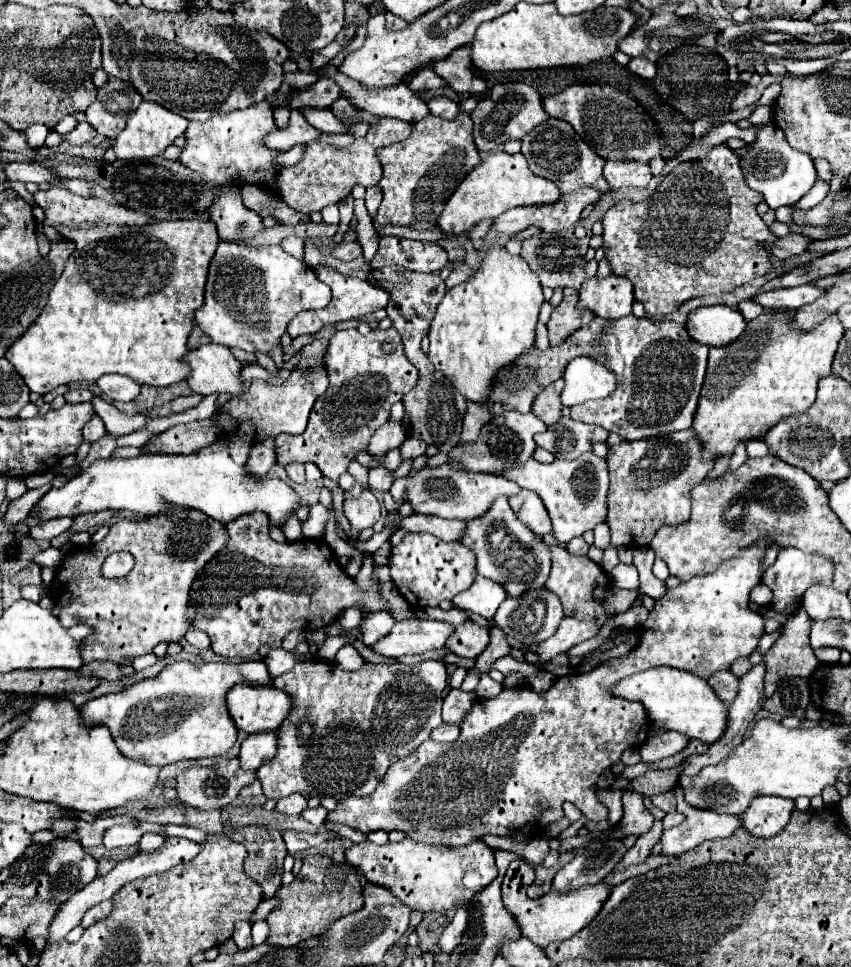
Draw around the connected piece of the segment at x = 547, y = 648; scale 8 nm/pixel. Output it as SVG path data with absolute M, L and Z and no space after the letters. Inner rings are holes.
M566 616L556 634L548 640L544 640L538 648L538 658L542 662L552 660L560 652L568 652L572 646L594 638L600 632L600 626L596 622L582 622L582 620L572 620L572 616Z

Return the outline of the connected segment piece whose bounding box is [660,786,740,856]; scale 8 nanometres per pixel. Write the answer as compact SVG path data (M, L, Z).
M676 786L674 788L676 798L678 798L678 810L684 812L688 818L670 830L664 830L662 834L662 854L666 856L680 856L698 844L706 840L716 840L716 838L726 838L732 836L736 828L740 828L740 818L736 816L718 816L710 810L698 810L688 804L684 804L682 790Z

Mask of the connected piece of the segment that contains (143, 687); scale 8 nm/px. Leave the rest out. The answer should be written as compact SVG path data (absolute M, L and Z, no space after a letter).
M260 660L260 662L242 662L242 664L224 664L224 662L176 662L172 666L166 666L158 676L154 678L146 678L134 686L128 686L126 690L118 692L118 694L104 694L100 698L92 698L88 700L86 704L79 708L79 713L82 719L82 722L85 726L91 727L95 725L104 725L110 732L112 732L112 738L118 746L118 750L122 750L124 756L128 758L134 758L134 760L142 760L144 764L156 764L156 766L166 766L166 764L174 764L174 762L180 762L180 760L192 760L192 758L210 758L210 756L222 756L226 754L234 742L236 742L236 724L234 720L230 718L228 714L228 708L226 708L226 692L234 686L234 684L258 684L258 686L266 686L270 684L270 674L266 670L266 664Z

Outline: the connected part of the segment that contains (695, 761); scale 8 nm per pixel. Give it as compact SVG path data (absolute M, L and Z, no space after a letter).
M760 662L758 666L754 666L748 674L744 674L744 676L740 678L738 696L734 698L734 702L728 704L728 724L726 724L726 732L722 734L720 740L716 740L716 742L708 748L708 752L698 754L698 756L696 756L696 754L690 756L690 758L686 760L686 766L684 766L684 770L682 770L680 774L694 776L694 774L700 772L700 768L704 768L704 766L708 766L708 764L718 764L720 760L724 760L724 758L730 754L730 750L732 750L736 744L742 742L742 738L744 738L744 734L746 734L746 730L748 730L748 724L754 720L756 712L760 710L762 702L766 700L766 698L764 698L764 670L766 670L766 664Z

